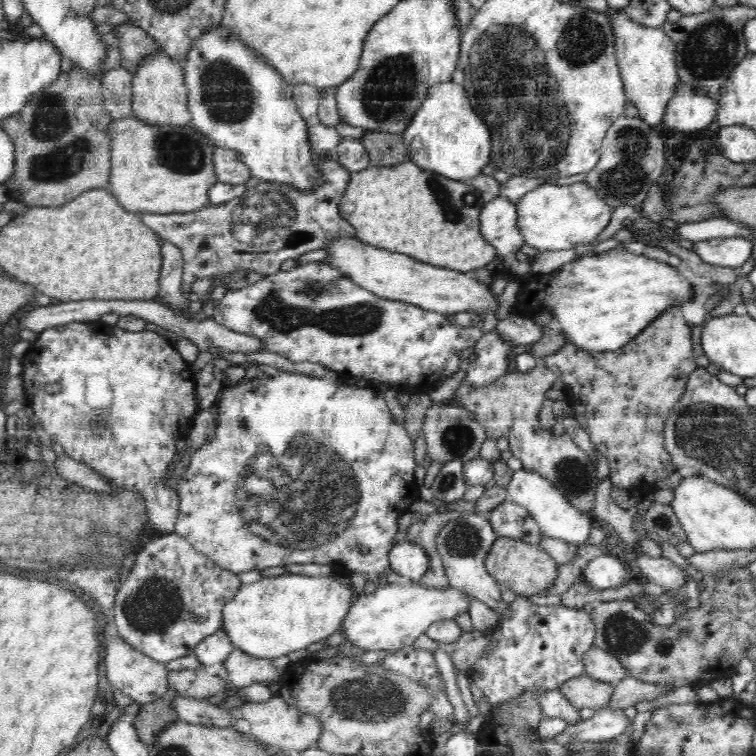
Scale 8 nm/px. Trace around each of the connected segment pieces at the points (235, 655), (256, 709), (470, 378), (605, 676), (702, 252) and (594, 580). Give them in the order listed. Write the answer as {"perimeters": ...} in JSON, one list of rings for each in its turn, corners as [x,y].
{"perimeters":[[[[236,648],[223,664],[228,670],[229,687],[236,689],[254,683],[274,684],[285,671],[285,668],[272,665],[271,659],[255,657]]],[[[274,696],[264,702],[246,702],[239,707],[244,720],[250,723],[250,732],[262,743],[280,748],[280,751],[295,755],[305,748],[312,747],[322,735],[322,721],[307,711],[302,711],[298,706],[288,705],[280,696]]],[[[495,328],[486,330],[472,349],[476,353],[476,359],[470,363],[465,382],[471,388],[492,384],[496,378],[506,374],[510,350],[514,347],[515,344],[501,339]]],[[[593,644],[584,656],[583,674],[613,684],[619,683],[629,676],[628,671],[616,657],[598,648],[596,644]]],[[[744,237],[711,238],[695,242],[691,248],[706,264],[741,267],[751,257],[752,242]]],[[[610,552],[590,561],[581,574],[584,576],[585,582],[594,589],[604,590],[624,584],[626,568],[620,562],[617,553]]]]}

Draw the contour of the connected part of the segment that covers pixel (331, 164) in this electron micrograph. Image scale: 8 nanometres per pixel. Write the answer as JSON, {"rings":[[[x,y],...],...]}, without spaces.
{"rings":[[[326,157],[318,164],[326,182],[316,187],[312,194],[303,194],[294,186],[286,184],[260,181],[255,187],[248,189],[242,197],[233,198],[226,204],[211,205],[202,211],[188,213],[153,214],[142,213],[141,219],[158,236],[168,241],[182,251],[182,286],[184,294],[191,292],[191,284],[200,278],[224,278],[236,270],[255,270],[260,274],[268,275],[280,271],[280,266],[288,258],[299,258],[311,250],[326,248],[338,238],[352,238],[355,236],[355,227],[340,213],[340,201],[348,186],[351,172],[340,165],[340,161]]]}

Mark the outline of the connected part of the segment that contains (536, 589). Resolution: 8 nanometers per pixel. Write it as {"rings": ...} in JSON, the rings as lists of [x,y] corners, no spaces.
{"rings":[[[502,536],[493,542],[493,548],[486,554],[485,568],[500,586],[505,586],[518,597],[548,594],[548,588],[558,578],[559,565],[543,549],[508,536]]]}

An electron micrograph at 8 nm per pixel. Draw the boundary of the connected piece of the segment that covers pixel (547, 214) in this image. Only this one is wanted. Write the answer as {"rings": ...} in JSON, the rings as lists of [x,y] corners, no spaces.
{"rings":[[[586,181],[571,185],[544,183],[516,202],[517,227],[525,244],[546,250],[566,250],[592,242],[606,228],[614,209]]]}

